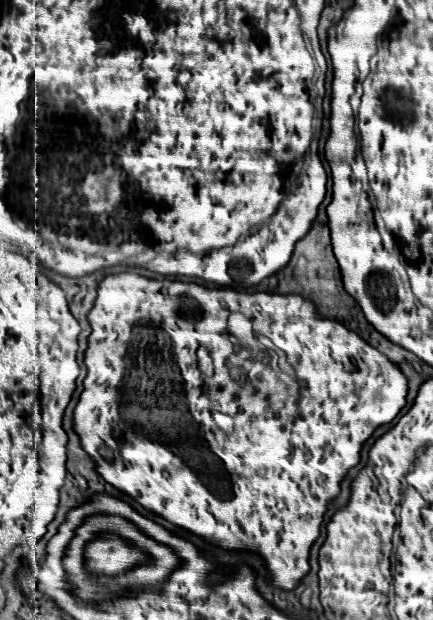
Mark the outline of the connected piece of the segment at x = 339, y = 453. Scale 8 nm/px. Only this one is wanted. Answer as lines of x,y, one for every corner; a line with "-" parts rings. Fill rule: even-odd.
122,272
122,274
110,274
110,276
106,276
106,278
104,278
104,280
102,280
102,282
100,282
100,286
98,286
98,298
96,298
96,302
94,302
94,308
92,308
92,310
90,310
90,314
88,314
88,320
90,320
90,324
92,324
92,334
90,334
90,338
88,338
88,354
86,354
86,358
84,358
84,364
88,364
88,366
86,366
86,368
88,368
88,376
86,376
86,380
84,380
84,390
82,390
82,394
80,394
80,402
78,402
78,406
76,406
76,410
74,410
74,430
76,430
76,432
78,432
78,436
80,436
80,440
82,440
82,446
84,446
84,450
86,450
86,452
88,452
88,454
90,454
90,456
92,456
92,460
94,460
94,462
96,462
96,470
98,470
98,474
100,474
100,476
102,476
102,478
104,478
104,480
106,480
106,482
110,482
110,484
112,484
112,486
114,486
114,488
118,488
118,490
120,490
120,492
124,492
124,494
128,494
128,496
132,496
132,498
136,498
136,500
138,500
138,502
140,502
140,504
142,504
142,506
144,506
144,508
146,508
146,510
152,510
152,512
156,512
156,514
160,514
160,516
162,516
162,518
166,518
166,520
168,520
168,522
172,522
172,524
176,524
176,526
180,526
180,528
186,528
186,530
190,530
190,532
194,532
194,534
198,534
198,536
202,536
202,538
204,538
204,540
208,540
208,542
212,542
212,544
218,544
218,546
222,546
222,548
230,548
230,550
254,550
254,552
258,552
258,554
262,554
262,556
264,556
264,560
266,560
266,566
268,566
268,570
270,570
270,572
272,572
272,582
274,582
274,586
278,586
278,588
284,588
284,590
292,590
292,588
296,588
296,584
298,584
298,582
300,582
300,578
302,578
302,576
304,576
304,574
306,574
306,572
308,572
308,570
310,570
310,566
308,566
308,554
310,554
310,546
312,546
312,542
314,542
314,540
316,540
316,538
318,538
318,534
320,534
320,524
322,524
322,516
324,516
324,512
326,512
326,506
328,506
328,502
330,502
330,500
332,500
332,498
334,498
334,496
336,496
336,494
338,494
338,492
340,492
340,480
342,480
342,478
344,478
344,474
346,474
346,472
348,472
348,470
350,470
350,468
354,468
354,466
356,466
356,464
358,464
358,462
360,462
360,450
362,450
362,444
364,444
364,442
366,442
366,440
368,440
368,438
370,438
370,434
372,434
372,432
374,432
374,430
376,430
376,428
378,428
378,426
382,426
382,424
386,424
386,422
392,422
392,420
394,420
394,418
396,418
396,414
398,414
398,412
400,412
400,410
402,410
402,406
404,406
404,404
406,404
406,390
408,390
408,386
406,386
406,378
404,378
404,374
402,374
402,372
400,372
400,368
398,368
398,366
396,366
396,364
394,364
394,362
390,362
390,360
388,360
388,358
386,358
386,356
384,356
384,354
380,354
380,352
378,352
378,350
376,350
376,348
372,348
372,346
370,346
370,344
368,344
368,342
366,342
366,340
362,340
362,338
360,338
360,336
358,336
358,334
356,334
356,332
352,332
352,330
348,330
348,328
346,328
346,326
342,326
342,324
340,324
340,322
336,322
336,320
328,320
328,318
320,318
320,316
318,316
318,314
316,314
316,310
314,310
314,306
312,306
312,304
310,304
310,300
304,300
304,298
302,298
302,296
298,296
298,294
288,294
288,296
284,296
284,294
268,294
268,292
264,292
264,291
255,291
255,292
252,292
252,293
248,293
248,292
238,292
238,291
235,291
235,290
233,290
233,289
230,289
230,288
219,288
219,289
210,289
210,288
204,288
204,286
200,286
200,284
194,284
194,282
178,282
178,280
150,280
150,278
144,278
144,276
138,276
138,274
132,274
132,272
-
226,331
228,331
228,332
229,332
229,333
230,333
230,334
232,334
232,332
240,332
240,340
249,340
249,338
244,338
244,339
243,339
243,338
242,338
242,336
246,336
246,337
247,337
247,336
248,336
248,337
250,337
250,336
251,336
251,338
252,338
252,334
253,334
253,337
254,337
254,336
255,336
255,332
256,332
256,334
258,334
258,336
262,336
262,338
268,338
268,340
270,340
270,342
272,342
272,344
274,344
274,346
276,346
276,348
278,348
278,350
282,350
282,352
284,352
284,354
286,354
286,358
288,358
288,362
290,362
290,366
292,366
292,368
294,368
294,372
296,372
296,376
294,376
294,380
296,380
296,387
295,387
295,386
293,386
293,385
291,385
291,386
292,386
292,388
288,388
288,386
286,386
286,384
284,384
284,380
285,380
285,379
284,379
284,377
277,377
277,380
276,380
276,383
274,383
274,373
276,373
276,374
277,374
277,373
278,373
278,372
272,372
272,367
273,367
273,366
272,366
272,365
273,365
273,364
272,364
272,362
271,362
271,361
273,361
273,362
274,362
274,361
277,361
277,362
278,362
278,360
279,360
279,357
266,357
266,358
263,358
263,359
259,359
259,358
257,358
257,357
253,357
253,358
254,358
254,359
258,359
258,361
259,361
259,364
260,364
260,365
263,365
263,369
264,369
264,372
262,372
262,376
264,376
264,374
266,374
266,376
268,376
268,380
270,380
270,384
274,384
274,388
276,388
276,386
278,386
278,390
280,390
280,388
284,388
284,392
286,392
286,390
288,390
288,392
290,392
290,398
288,398
288,400
292,400
292,402
294,402
294,404
290,404
290,406
288,406
288,410
290,410
290,414
294,414
294,418
288,418
288,420
286,420
286,421
288,421
288,422
292,422
292,428
286,428
286,432
288,432
288,434
284,434
284,436
282,436
282,438
280,438
280,434
278,434
278,436
276,436
276,438
274,438
274,440
270,440
270,438
268,438
268,434
262,434
262,432
258,432
258,430
256,430
256,426
254,426
254,424
250,424
250,426
244,426
244,428
236,428
236,430
234,430
234,432
232,432
232,434
226,434
226,432
222,432
222,430
220,430
220,428
218,428
218,426
216,426
216,424
214,424
214,420
212,420
212,414
210,414
210,410
208,410
208,408
198,408
198,384
200,384
200,382
198,382
198,378
204,378
204,376
202,376
202,372
200,372
200,370
198,370
198,360
196,360
196,350
198,350
198,346
200,346
200,344
204,344
204,346
206,346
206,348
210,348
210,352
214,352
214,356
216,356
216,350
220,350
220,348
222,348
222,344
226,344
226,340
224,340
224,336
222,336
222,333
223,333
223,332
226,332

